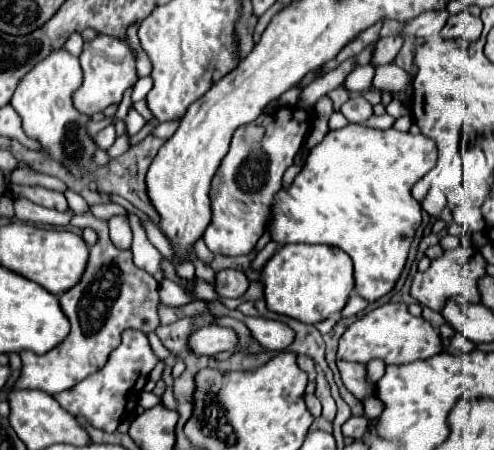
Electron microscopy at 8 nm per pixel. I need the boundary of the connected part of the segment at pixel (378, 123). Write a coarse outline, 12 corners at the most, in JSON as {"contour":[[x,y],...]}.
{"contour":[[390,114],[372,116],[366,126],[388,130],[394,124]]}

